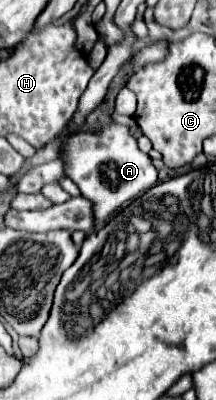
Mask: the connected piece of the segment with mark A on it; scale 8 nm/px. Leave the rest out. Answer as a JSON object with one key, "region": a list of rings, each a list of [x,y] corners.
{"region":[[[112,124],[104,126],[100,136],[92,132],[78,132],[62,144],[66,158],[66,174],[76,182],[82,196],[92,204],[94,228],[100,228],[114,218],[124,206],[140,198],[146,190],[156,186],[158,170],[148,154],[144,154],[136,138],[128,132],[128,126]]]}

